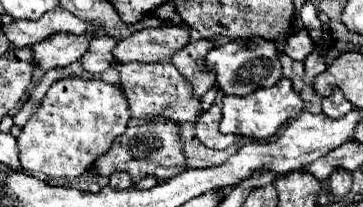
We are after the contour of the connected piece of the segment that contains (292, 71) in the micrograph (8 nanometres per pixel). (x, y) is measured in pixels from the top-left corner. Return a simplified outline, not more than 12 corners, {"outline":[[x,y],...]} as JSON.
{"outline":[[279,47],[283,75],[299,93],[305,85],[303,63],[289,59]]}

